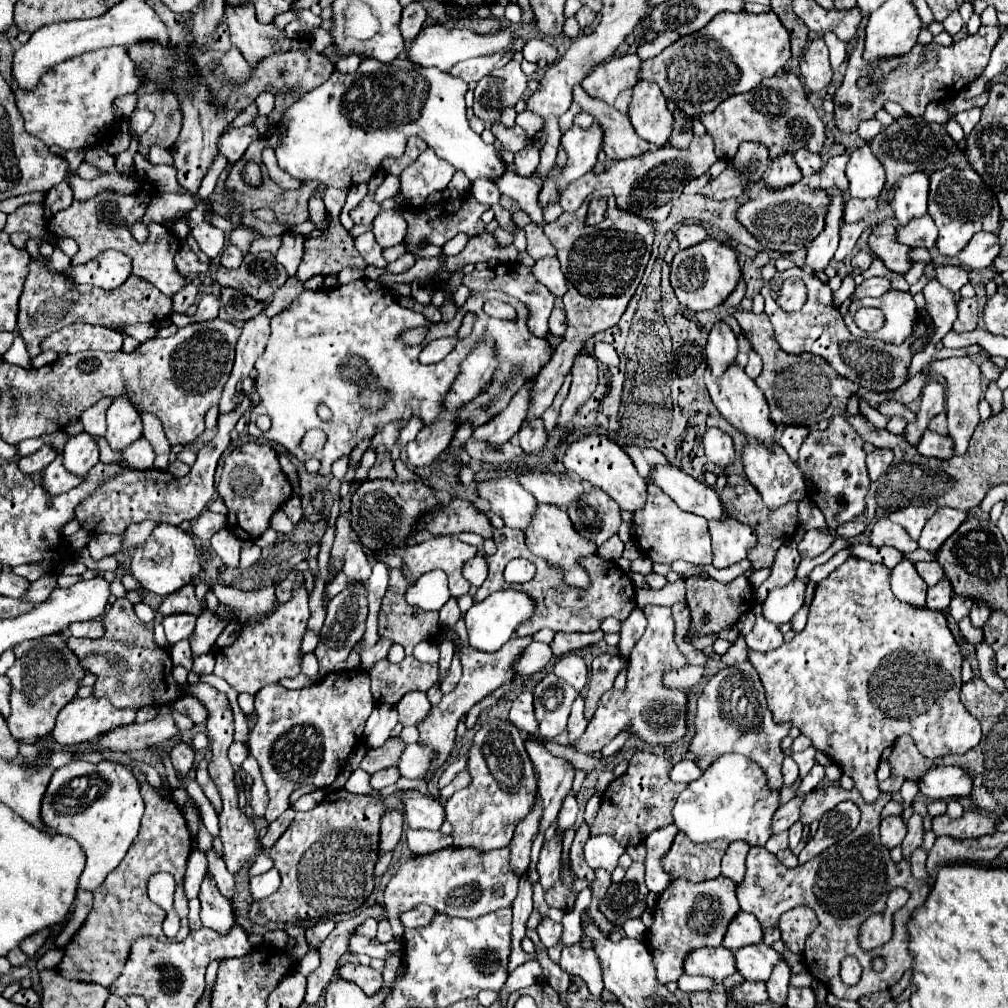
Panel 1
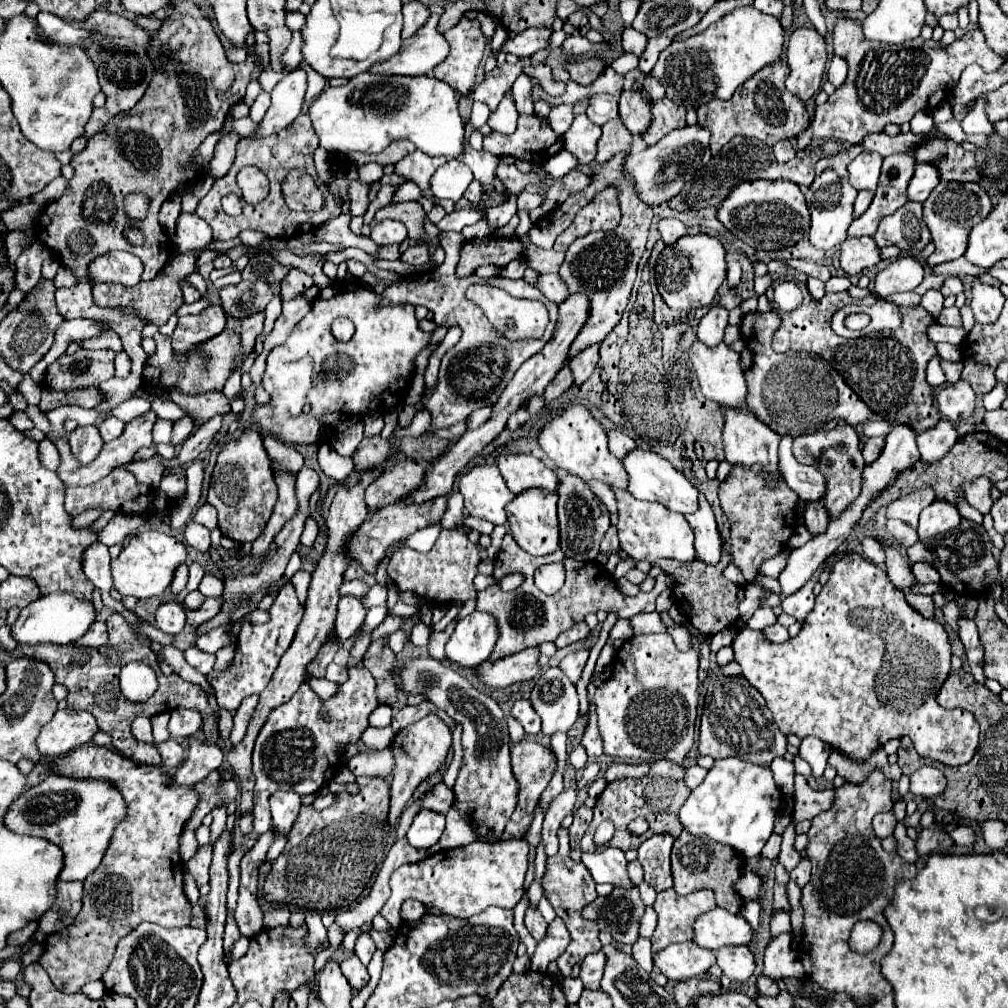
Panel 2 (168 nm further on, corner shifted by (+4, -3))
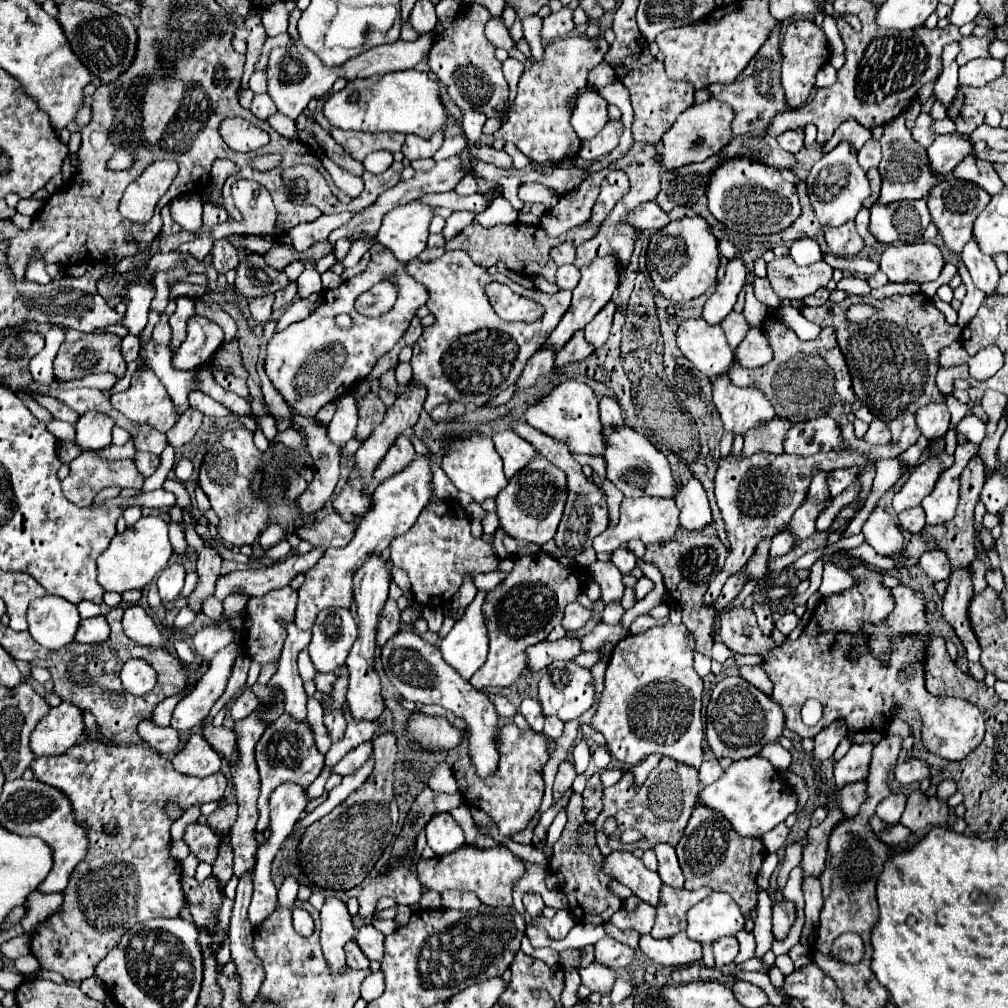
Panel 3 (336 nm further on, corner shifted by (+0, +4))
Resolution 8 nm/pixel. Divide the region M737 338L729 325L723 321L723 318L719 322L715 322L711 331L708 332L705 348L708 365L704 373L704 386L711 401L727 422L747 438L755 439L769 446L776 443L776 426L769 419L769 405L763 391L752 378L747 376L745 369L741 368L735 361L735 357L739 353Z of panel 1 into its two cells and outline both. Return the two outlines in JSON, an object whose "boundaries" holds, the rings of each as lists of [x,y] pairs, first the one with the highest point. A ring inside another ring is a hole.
{"boundaries":[[[[723,318],[715,322],[711,331],[708,332],[705,355],[714,375],[722,375],[729,364],[736,360],[735,357],[739,353],[737,338]]],[[[732,361],[722,375],[714,375],[710,366],[706,366],[704,373],[704,386],[713,404],[727,422],[732,424],[747,438],[755,439],[766,446],[776,443],[774,422],[769,419],[769,405],[763,391],[755,384],[752,378],[747,376],[745,369],[736,361]]]]}

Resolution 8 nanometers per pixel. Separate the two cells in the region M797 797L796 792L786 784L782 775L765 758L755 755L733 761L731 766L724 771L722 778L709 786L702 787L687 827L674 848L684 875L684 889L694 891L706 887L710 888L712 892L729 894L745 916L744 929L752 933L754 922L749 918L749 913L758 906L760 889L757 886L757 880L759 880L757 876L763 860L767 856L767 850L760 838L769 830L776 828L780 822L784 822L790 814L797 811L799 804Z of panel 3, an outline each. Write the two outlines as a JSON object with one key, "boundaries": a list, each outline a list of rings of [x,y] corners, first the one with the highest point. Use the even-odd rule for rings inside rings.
{"boundaries":[[[[759,755],[733,761],[722,778],[702,787],[698,802],[708,806],[731,822],[733,829],[743,837],[762,838],[780,822],[797,811],[799,798],[773,765]]],[[[698,802],[692,810],[687,827],[674,848],[684,875],[684,889],[710,888],[712,892],[729,894],[745,916],[744,929],[753,932],[754,922],[749,913],[758,906],[758,874],[767,856],[767,850],[760,838],[740,836],[731,822],[703,803]]]]}

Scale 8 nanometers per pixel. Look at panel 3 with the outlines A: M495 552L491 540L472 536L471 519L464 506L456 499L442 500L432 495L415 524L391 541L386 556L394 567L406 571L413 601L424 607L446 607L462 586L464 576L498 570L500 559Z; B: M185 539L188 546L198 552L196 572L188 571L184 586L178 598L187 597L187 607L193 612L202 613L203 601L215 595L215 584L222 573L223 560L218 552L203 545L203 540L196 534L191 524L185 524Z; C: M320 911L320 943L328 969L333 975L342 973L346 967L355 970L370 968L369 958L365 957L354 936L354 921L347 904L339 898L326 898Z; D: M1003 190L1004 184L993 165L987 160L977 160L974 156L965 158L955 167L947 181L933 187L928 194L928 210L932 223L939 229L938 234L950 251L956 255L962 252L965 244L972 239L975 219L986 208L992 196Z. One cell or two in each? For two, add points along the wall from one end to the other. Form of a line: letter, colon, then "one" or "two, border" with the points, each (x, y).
A: one
B: two, border (196, 572), (196, 584), (188, 596)
C: two, border (353, 939), (343, 947), (346, 966)
D: two, border (951, 175), (963, 180), (972, 181), (991, 196)

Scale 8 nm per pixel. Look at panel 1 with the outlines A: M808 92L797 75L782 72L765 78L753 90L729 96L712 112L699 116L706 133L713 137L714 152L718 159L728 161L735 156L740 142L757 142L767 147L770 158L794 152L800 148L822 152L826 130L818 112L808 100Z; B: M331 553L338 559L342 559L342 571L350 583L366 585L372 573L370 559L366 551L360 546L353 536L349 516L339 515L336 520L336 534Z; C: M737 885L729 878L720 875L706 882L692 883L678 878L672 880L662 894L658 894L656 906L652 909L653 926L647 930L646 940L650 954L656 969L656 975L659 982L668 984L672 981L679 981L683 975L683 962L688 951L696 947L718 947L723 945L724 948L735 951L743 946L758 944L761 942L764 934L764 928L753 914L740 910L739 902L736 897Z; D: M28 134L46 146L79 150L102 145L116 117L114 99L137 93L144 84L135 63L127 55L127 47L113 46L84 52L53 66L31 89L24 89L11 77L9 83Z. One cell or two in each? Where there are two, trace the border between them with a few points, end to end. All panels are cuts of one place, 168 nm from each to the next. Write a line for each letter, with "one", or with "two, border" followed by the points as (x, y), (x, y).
A: one
B: one
C: two, border (740, 911), (727, 923), (722, 935), (722, 944)
D: one

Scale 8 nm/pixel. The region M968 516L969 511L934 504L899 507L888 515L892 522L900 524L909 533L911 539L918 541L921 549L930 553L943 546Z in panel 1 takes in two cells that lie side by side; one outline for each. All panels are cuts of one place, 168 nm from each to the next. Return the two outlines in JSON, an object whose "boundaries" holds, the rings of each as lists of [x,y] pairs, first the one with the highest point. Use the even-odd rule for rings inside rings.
{"boundaries":[[[[934,504],[904,506],[896,509],[895,512],[891,512],[888,517],[892,522],[900,524],[909,533],[911,539],[918,541],[927,519],[931,518],[931,515],[937,511],[937,508],[938,506]]],[[[938,507],[927,519],[925,527],[918,538],[918,545],[923,550],[935,553],[943,542],[959,529],[961,523],[970,516],[969,511],[949,507]]]]}

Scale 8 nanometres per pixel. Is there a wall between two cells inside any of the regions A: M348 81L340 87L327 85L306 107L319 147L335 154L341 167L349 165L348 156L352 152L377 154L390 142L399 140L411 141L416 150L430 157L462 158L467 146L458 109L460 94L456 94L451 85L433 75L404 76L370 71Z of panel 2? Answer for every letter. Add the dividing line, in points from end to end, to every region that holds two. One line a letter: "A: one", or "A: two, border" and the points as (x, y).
A: one

